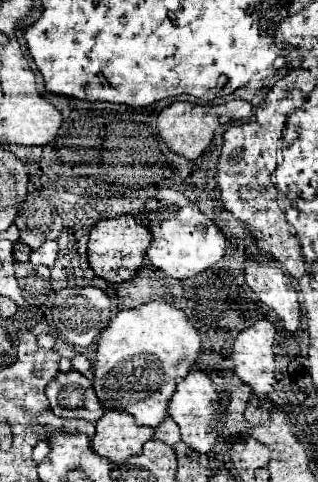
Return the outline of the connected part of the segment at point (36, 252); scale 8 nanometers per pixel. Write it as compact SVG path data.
M45 241L41 247L33 249L29 255L29 261L35 265L47 265L53 267L55 259L57 259L57 241Z

